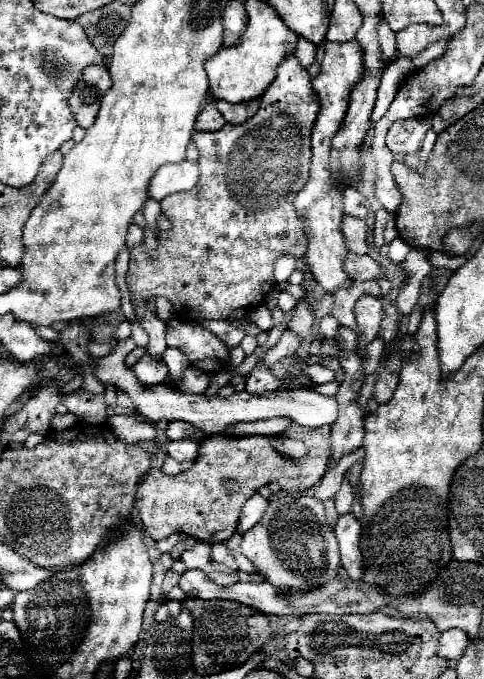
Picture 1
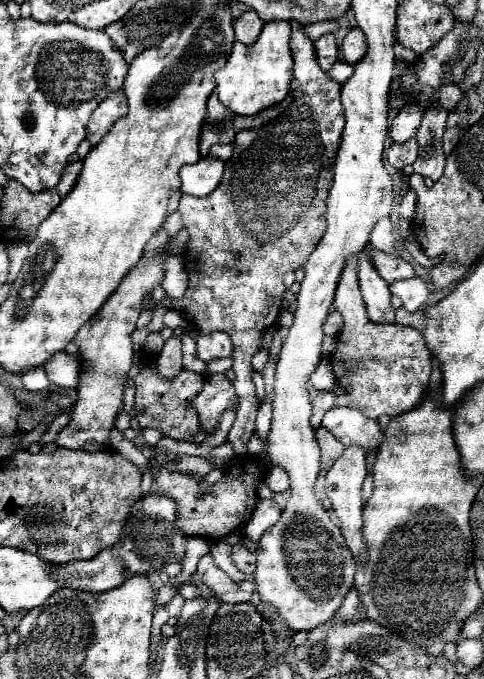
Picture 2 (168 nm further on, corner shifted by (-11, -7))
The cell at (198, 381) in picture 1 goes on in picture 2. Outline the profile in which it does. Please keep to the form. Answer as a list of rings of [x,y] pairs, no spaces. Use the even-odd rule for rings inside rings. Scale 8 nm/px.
[[[143,356],[141,360],[141,374],[135,378],[135,416],[139,426],[145,428],[155,428],[161,430],[165,436],[175,438],[175,440],[185,440],[191,442],[193,436],[199,432],[199,420],[193,414],[193,398],[201,392],[205,378],[197,372],[181,370],[175,378],[165,380],[157,374],[155,358],[153,356]]]

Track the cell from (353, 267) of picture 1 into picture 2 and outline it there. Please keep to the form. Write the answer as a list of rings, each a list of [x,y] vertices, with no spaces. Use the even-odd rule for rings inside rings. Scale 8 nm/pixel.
[[[421,278],[399,280],[399,282],[391,284],[389,290],[391,290],[391,294],[395,294],[403,300],[403,308],[407,308],[409,312],[417,312],[427,302],[427,296],[429,296],[427,282]]]

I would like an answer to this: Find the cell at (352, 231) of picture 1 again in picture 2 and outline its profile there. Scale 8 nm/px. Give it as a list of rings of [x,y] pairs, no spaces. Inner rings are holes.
[[[371,250],[371,256],[375,260],[375,268],[381,274],[381,278],[387,284],[393,284],[397,280],[405,280],[405,278],[413,278],[415,270],[409,262],[405,262],[403,258],[399,260],[391,260],[391,256],[383,256],[383,252],[375,252]]]

